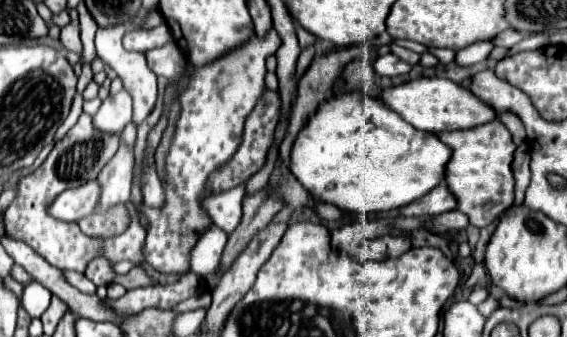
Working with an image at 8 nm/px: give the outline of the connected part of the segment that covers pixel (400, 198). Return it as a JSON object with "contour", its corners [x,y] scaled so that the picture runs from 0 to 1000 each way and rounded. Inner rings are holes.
{"contour":[[[619,273],[601,291],[584,291],[584,303],[573,303],[566,326],[545,350],[538,386],[531,386],[520,415],[513,510],[549,582],[580,599],[605,629],[646,638],[704,623],[781,546],[785,493],[795,457],[799,445],[778,421],[771,398],[735,386],[683,309],[654,297],[637,273]]]}

